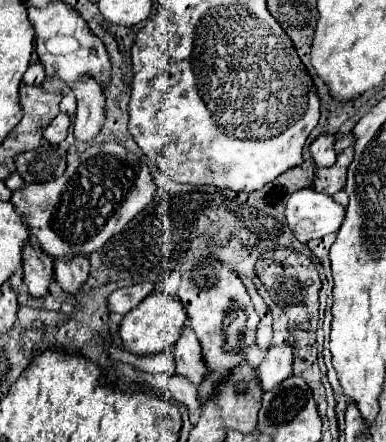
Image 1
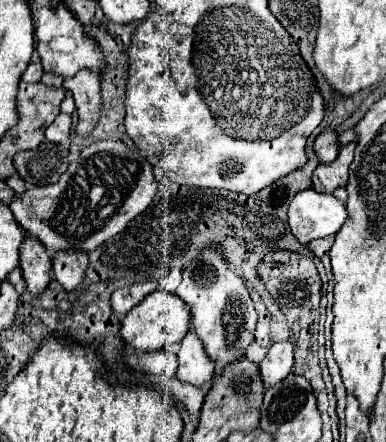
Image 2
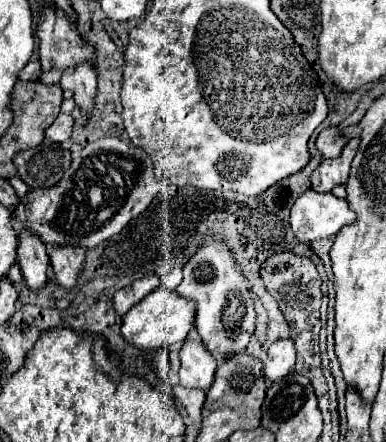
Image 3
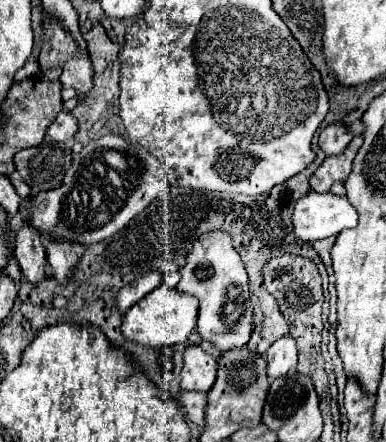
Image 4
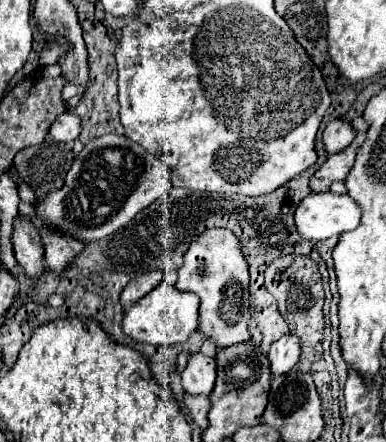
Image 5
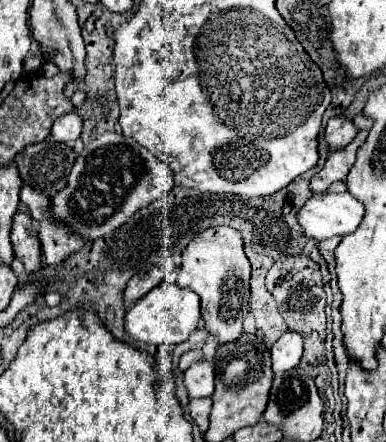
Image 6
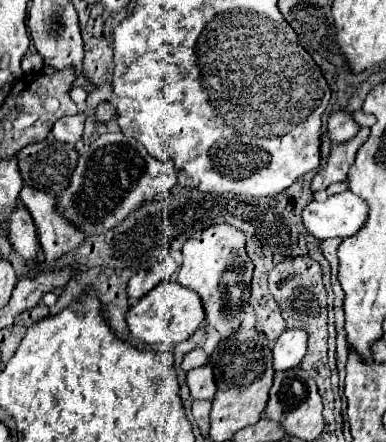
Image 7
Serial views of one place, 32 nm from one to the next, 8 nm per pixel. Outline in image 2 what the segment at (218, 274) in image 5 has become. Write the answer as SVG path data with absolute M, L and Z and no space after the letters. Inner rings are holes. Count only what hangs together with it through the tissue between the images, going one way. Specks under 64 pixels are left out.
M208 248L196 262L186 268L176 294L190 306L192 328L202 340L208 358L214 360L216 378L220 374L220 368L232 364L232 360L240 360L246 354L248 344L254 340L258 314L252 306L244 280L234 270L230 270L228 262L216 248Z

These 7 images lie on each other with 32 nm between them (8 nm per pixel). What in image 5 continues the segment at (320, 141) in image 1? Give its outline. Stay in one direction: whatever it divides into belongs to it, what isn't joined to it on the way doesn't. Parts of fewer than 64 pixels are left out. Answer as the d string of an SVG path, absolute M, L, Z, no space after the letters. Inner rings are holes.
M332 120L324 132L322 132L322 144L324 144L324 150L328 154L336 154L336 152L342 152L352 140L354 140L356 132L352 130L352 126L344 120Z

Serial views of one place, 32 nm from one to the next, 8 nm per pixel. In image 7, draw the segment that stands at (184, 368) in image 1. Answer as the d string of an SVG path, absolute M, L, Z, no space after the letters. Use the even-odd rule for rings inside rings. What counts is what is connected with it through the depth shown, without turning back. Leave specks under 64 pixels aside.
M204 364L200 368L192 368L186 372L186 384L190 388L190 396L192 398L214 398L216 392L216 384L214 384L214 374L212 374L212 366Z

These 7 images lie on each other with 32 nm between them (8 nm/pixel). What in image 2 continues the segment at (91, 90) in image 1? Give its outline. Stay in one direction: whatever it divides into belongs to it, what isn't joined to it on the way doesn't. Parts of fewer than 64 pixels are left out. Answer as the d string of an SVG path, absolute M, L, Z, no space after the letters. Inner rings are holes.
M82 70L72 80L64 80L64 86L74 94L78 110L78 136L90 136L100 120L100 80L94 72Z

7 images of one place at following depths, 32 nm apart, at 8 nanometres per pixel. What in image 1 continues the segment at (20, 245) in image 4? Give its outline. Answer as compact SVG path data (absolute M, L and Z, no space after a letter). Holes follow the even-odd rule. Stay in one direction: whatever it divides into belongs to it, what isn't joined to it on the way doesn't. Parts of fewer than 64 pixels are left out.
M28 244L24 248L24 284L34 298L42 298L48 294L50 284L54 280L54 262L40 248Z

